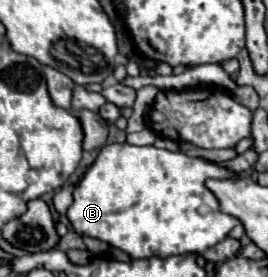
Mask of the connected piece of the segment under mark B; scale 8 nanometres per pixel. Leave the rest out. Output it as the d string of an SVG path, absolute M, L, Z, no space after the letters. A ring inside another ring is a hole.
M108 144L100 150L94 164L74 190L74 202L66 216L80 236L92 236L104 240L132 258L148 258L152 254L166 258L172 254L202 254L204 250L222 242L228 232L240 224L238 218L220 210L218 198L206 188L208 178L222 178L222 172L234 172L226 166L204 158L190 158L182 152L170 152L156 146L132 146L132 144Z

